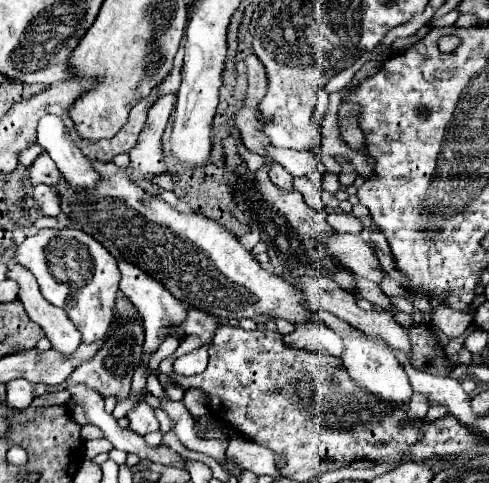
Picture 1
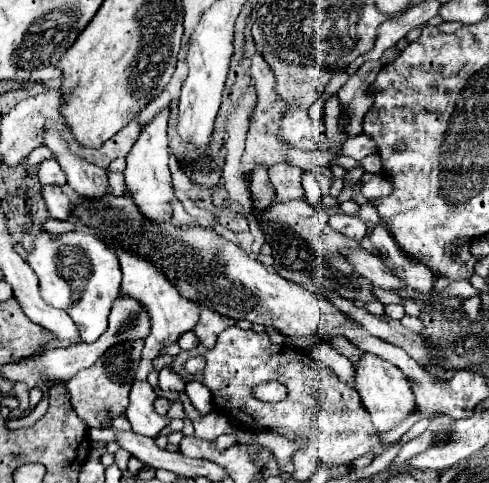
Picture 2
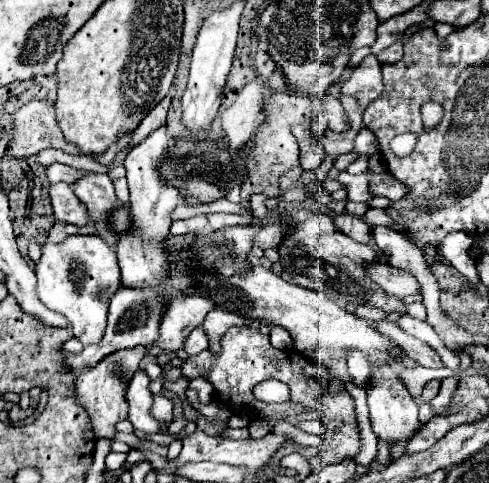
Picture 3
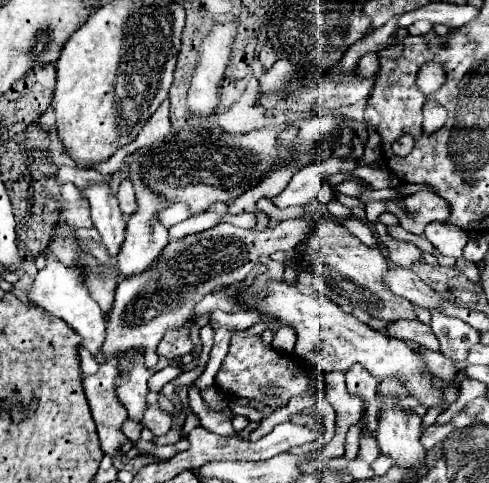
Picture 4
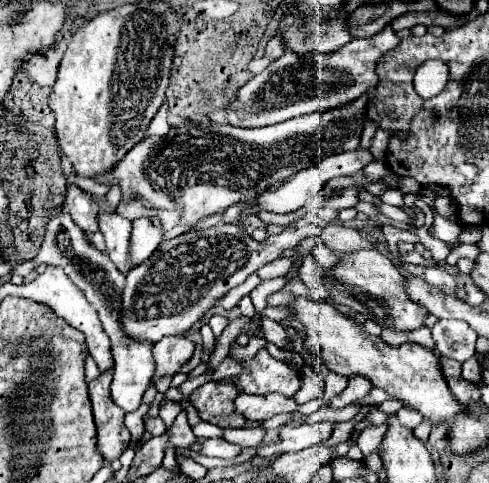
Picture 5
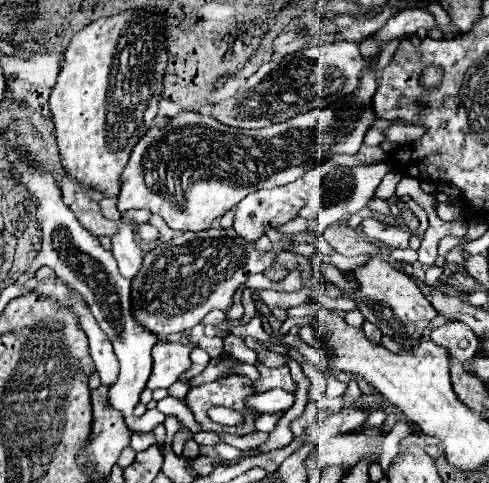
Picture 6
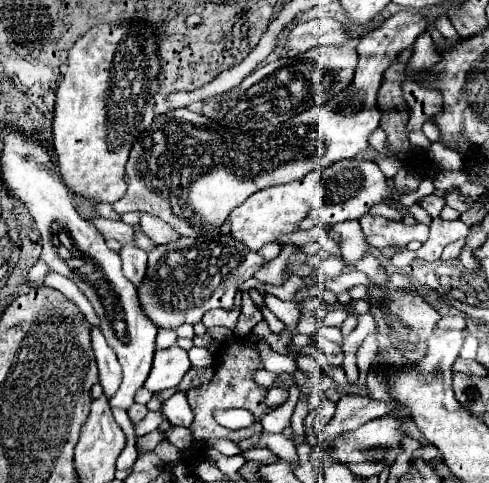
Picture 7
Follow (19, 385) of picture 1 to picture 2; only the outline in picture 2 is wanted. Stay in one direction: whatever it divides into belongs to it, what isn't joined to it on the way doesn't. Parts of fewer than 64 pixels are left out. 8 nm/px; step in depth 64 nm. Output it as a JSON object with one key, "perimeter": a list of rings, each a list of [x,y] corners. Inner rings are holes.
{"perimeter":[[[16,382],[12,394],[20,402],[20,410],[26,410],[28,408],[28,386],[24,382]]]}

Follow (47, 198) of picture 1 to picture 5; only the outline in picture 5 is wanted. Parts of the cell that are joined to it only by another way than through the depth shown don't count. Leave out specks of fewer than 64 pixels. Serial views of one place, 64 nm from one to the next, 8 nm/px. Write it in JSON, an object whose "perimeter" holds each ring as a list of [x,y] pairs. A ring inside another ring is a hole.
{"perimeter":[[[70,186],[66,192],[66,204],[64,210],[70,212],[72,220],[84,230],[84,232],[98,232],[96,224],[96,202],[92,196],[88,196],[84,190]]]}

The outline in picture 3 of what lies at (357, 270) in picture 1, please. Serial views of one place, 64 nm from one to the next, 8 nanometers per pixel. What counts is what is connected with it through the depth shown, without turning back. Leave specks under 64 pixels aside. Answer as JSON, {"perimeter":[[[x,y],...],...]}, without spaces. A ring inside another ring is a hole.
{"perimeter":[[[376,262],[376,264],[370,264],[368,266],[368,276],[380,288],[384,288],[384,292],[394,294],[398,298],[420,294],[418,280],[410,272],[406,272],[406,270],[400,270],[400,268],[394,268],[394,266]]]}

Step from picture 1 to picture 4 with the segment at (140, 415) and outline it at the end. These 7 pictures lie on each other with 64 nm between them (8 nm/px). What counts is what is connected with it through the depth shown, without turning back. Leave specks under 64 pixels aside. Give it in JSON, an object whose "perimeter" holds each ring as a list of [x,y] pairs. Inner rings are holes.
{"perimeter":[[[128,350],[118,354],[120,362],[120,374],[116,378],[116,396],[120,404],[126,408],[128,416],[132,420],[142,420],[144,410],[146,410],[146,394],[148,394],[148,378],[160,369],[168,365],[174,365],[174,362],[166,358],[159,357],[158,365],[150,370],[144,364],[144,350]]]}

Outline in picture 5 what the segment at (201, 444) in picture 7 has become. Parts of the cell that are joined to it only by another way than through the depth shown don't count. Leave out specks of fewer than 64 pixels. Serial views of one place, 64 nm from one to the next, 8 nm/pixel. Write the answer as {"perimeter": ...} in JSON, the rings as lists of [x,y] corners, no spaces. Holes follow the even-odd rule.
{"perimeter":[[[220,380],[196,388],[188,400],[204,422],[220,428],[241,429],[248,422],[248,418],[234,410],[234,400],[238,394],[242,392],[240,388],[236,388],[236,384]]]}

